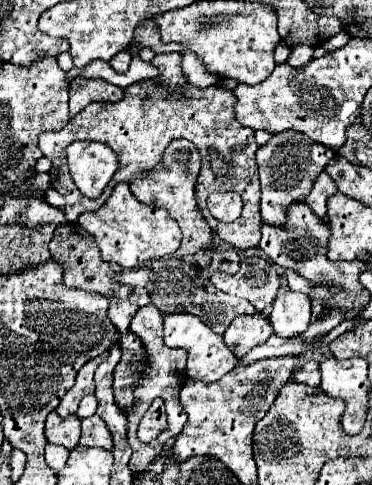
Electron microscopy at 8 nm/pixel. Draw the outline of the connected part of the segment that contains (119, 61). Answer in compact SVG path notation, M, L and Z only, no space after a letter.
M122 50L120 54L116 54L116 58L112 58L110 66L112 66L116 72L126 72L128 66L130 66L130 52L128 52L128 50Z

